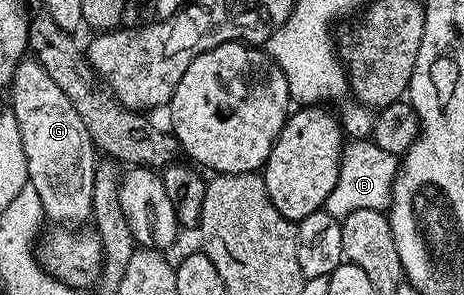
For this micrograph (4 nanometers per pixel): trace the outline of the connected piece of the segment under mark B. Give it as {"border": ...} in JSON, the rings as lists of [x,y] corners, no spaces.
{"border":[[[368,138],[346,142],[341,152],[341,168],[335,181],[335,189],[331,189],[323,210],[342,220],[355,213],[355,209],[379,211],[388,208],[398,166],[398,156],[389,154]]]}

